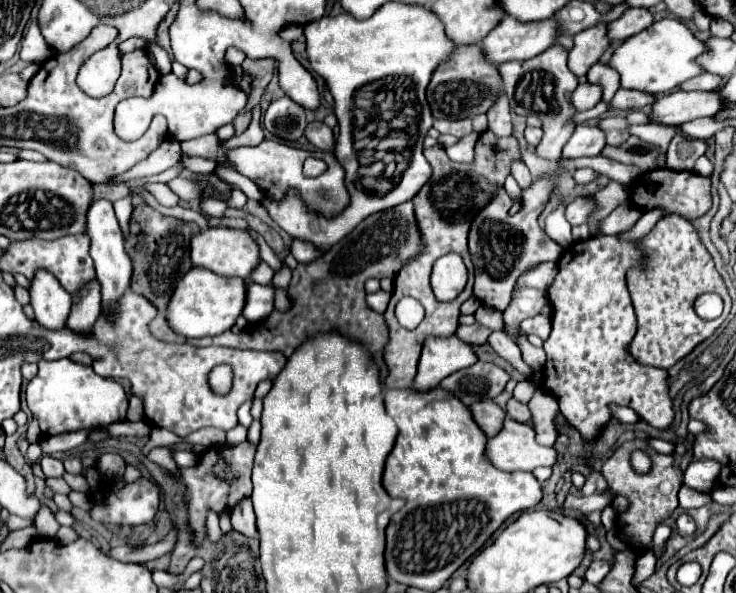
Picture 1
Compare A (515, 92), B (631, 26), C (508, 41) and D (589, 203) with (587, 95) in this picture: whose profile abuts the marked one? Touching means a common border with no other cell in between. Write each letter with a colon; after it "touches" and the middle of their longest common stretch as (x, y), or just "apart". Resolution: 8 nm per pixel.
A: touches (571, 99)
B: apart
C: apart
D: apart

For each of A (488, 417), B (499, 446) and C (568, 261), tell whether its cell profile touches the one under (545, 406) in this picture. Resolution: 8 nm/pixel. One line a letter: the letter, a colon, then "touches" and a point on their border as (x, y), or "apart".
A: apart
B: touches (536, 436)
C: touches (553, 396)

